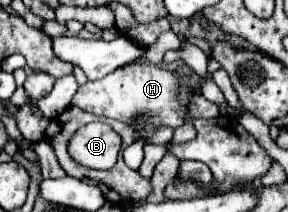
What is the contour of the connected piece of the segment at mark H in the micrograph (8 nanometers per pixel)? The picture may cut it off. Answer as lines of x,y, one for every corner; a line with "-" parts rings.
128,64
104,76
102,80
82,84
72,98
72,106
78,106
90,114
116,118
124,124
130,124
134,118
144,116
150,120
152,128
158,128
158,126
178,128
184,124
184,118
188,112
186,104
180,102
178,88
180,88
180,82
176,74
170,70
164,70
152,64

